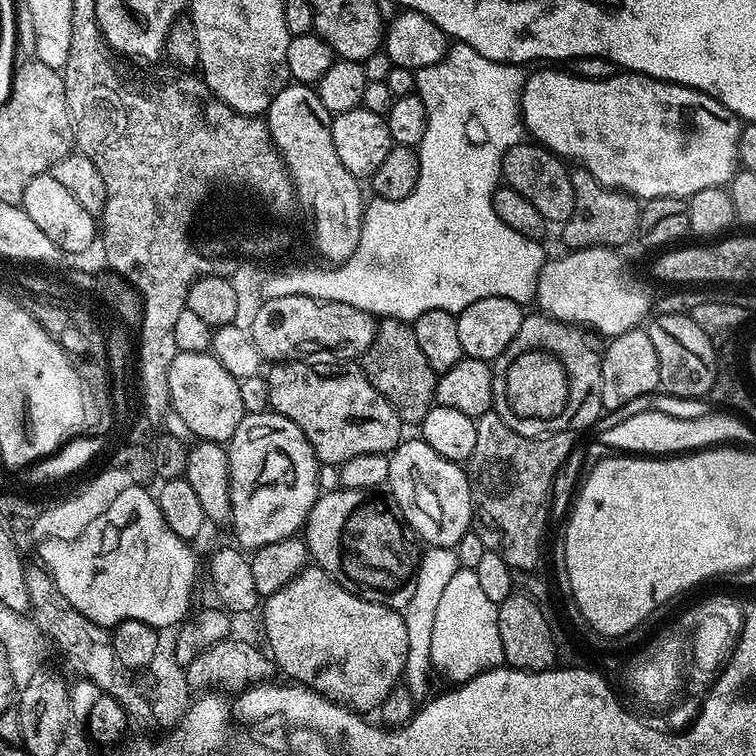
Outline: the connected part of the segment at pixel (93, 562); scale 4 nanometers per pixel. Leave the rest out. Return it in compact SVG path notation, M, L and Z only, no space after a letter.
M144 486L124 490L124 496L112 504L113 512L104 516L102 522L88 527L88 532L83 532L76 543L69 546L59 543L43 560L43 565L51 568L52 580L58 586L62 598L66 598L66 602L74 606L78 614L109 630L127 620L141 620L152 628L165 630L171 624L179 625L190 612L188 599L196 584L196 556L188 549L191 548L189 541L178 538L178 534L166 526L166 518L162 518L162 510L156 505L155 495L147 491L149 489Z

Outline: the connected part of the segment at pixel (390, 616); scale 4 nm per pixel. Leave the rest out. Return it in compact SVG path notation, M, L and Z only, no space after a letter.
M309 566L301 570L297 576L290 582L286 582L286 586L282 586L282 590L278 590L273 596L267 597L262 604L262 612L264 608L264 636L268 639L266 645L267 651L270 653L275 667L280 668L289 676L289 681L295 682L297 685L303 685L311 688L320 696L325 696L327 700L331 700L334 704L343 704L346 708L351 708L354 712L368 714L368 711L379 709L380 703L386 698L386 694L390 694L390 690L394 690L401 683L404 675L404 667L406 666L406 654L408 647L406 646L406 622L404 621L403 611L388 608L384 604L378 602L366 602L362 598L358 598L354 594L350 594L350 590L346 590L342 586L338 586L338 582L334 582L334 578L330 578L330 574L326 574L315 566Z

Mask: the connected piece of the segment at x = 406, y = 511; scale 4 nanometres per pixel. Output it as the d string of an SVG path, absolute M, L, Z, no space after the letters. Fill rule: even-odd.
M419 438L401 439L388 460L386 488L390 499L398 502L404 521L425 545L433 548L455 548L456 543L474 524L472 491L468 485L467 471L457 461L442 458L438 450L430 450L427 442Z

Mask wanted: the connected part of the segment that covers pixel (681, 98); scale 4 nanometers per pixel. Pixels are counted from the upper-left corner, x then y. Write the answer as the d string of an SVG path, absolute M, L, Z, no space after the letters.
M544 66L541 72L536 72L527 77L524 81L524 91L520 93L520 115L524 122L527 135L531 137L535 143L543 144L557 156L565 161L580 160L582 167L601 186L611 188L613 190L623 190L633 198L639 198L641 201L662 200L665 198L687 198L698 194L698 190L706 190L707 188L719 188L727 185L732 177L738 171L740 164L740 129L742 121L727 108L722 106L722 102L718 102L710 94L699 92L693 88L687 88L681 84L671 84L665 80L655 80L649 76L639 76L636 72L621 71L619 74L606 78L605 80L583 80L581 76L568 72L555 72L555 67Z

